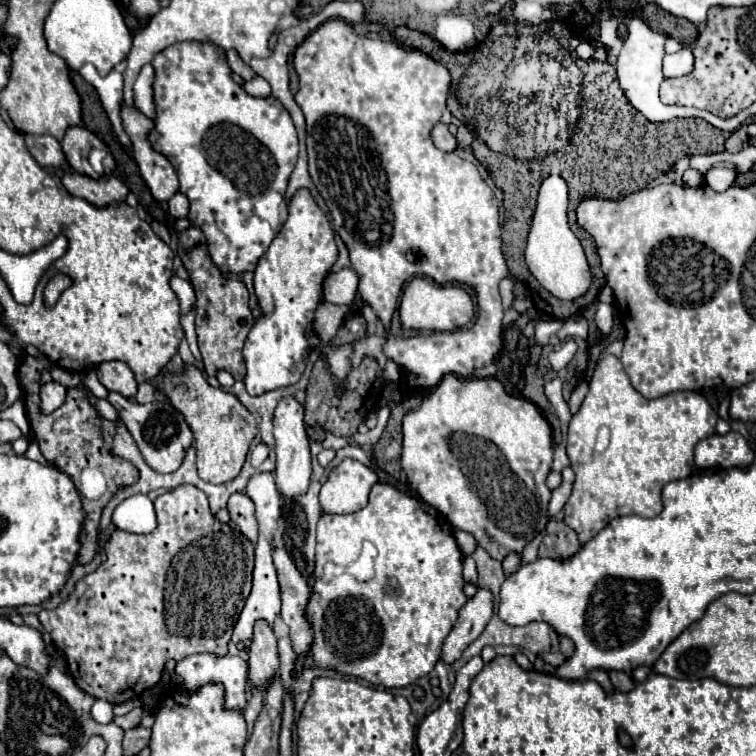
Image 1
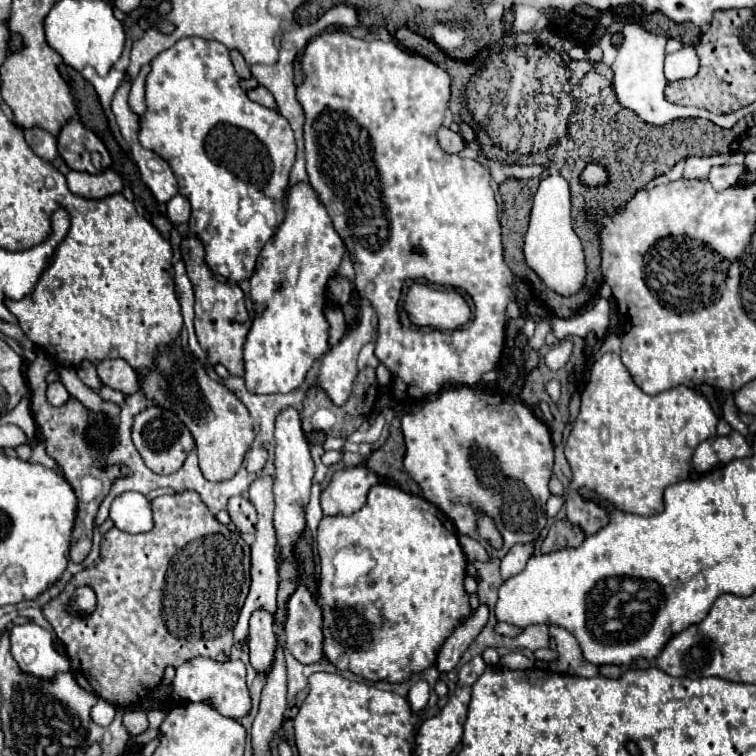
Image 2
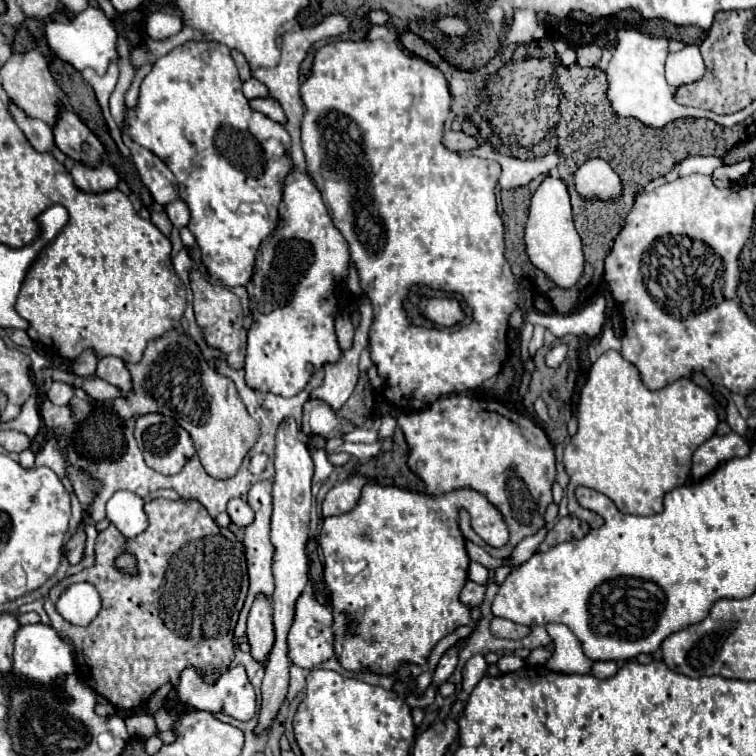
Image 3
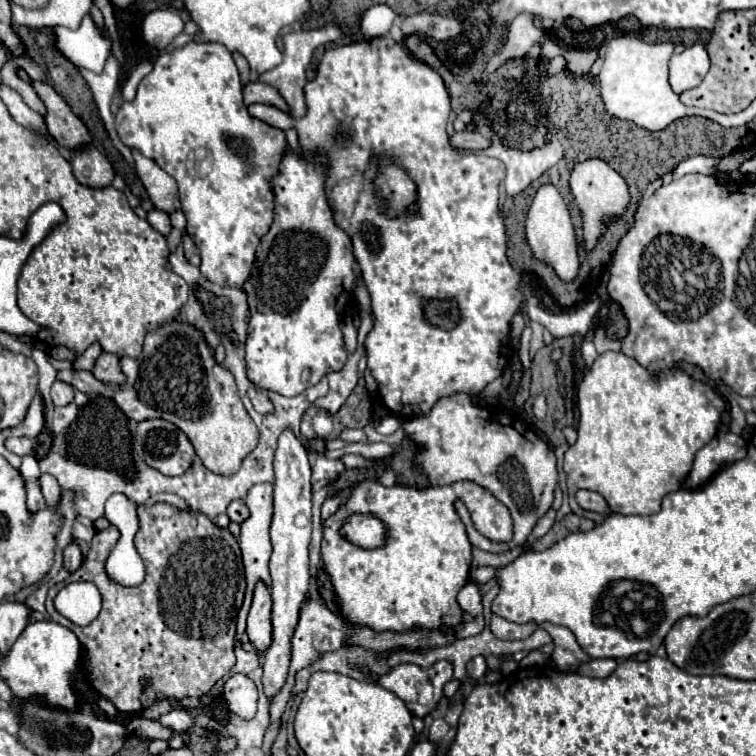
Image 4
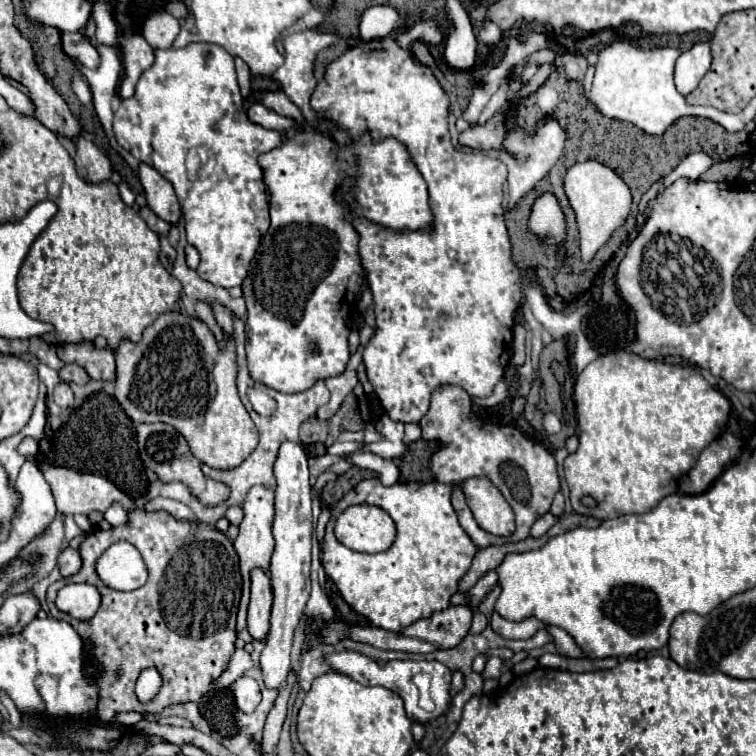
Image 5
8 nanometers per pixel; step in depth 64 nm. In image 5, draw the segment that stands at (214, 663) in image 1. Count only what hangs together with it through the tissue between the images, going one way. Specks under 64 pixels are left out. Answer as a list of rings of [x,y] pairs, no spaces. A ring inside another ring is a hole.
[[[242,676],[242,678],[234,680],[230,688],[234,694],[236,708],[244,714],[252,714],[256,710],[256,706],[260,704],[260,686],[256,684],[256,680]]]

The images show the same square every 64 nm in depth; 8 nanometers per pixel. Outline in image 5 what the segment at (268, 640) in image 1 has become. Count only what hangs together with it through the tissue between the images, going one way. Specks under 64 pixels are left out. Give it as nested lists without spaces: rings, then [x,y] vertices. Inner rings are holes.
[[[262,570],[252,572],[252,596],[248,606],[248,632],[254,640],[266,640],[270,632],[272,586],[270,576]]]

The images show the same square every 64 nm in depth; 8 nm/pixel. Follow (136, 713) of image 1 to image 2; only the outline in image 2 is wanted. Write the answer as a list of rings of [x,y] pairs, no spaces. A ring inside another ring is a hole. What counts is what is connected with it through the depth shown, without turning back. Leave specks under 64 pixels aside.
[[[130,710],[130,712],[126,712],[124,718],[122,718],[122,724],[124,724],[124,728],[126,728],[132,736],[136,736],[136,734],[140,734],[140,732],[144,732],[144,730],[148,728],[146,714],[144,714],[142,710]]]

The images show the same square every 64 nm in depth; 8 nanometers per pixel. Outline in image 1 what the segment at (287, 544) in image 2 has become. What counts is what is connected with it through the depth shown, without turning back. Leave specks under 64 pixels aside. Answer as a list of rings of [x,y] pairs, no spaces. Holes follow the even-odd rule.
[[[294,396],[282,398],[274,412],[274,438],[276,438],[276,468],[274,472],[278,492],[284,496],[290,496],[290,498],[296,498],[308,490],[312,468],[310,468],[308,434],[306,434],[306,426],[304,426],[304,406]]]

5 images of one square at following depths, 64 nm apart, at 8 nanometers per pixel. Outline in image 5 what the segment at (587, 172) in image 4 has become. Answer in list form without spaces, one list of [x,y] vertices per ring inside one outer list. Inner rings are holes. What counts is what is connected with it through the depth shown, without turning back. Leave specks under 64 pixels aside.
[[[586,160],[580,164],[574,164],[566,178],[564,178],[564,192],[570,200],[570,206],[576,212],[576,222],[580,228],[580,250],[582,250],[582,260],[590,262],[594,254],[598,252],[600,246],[612,236],[612,232],[624,224],[632,196],[626,186],[626,182],[608,166],[600,164],[598,160]]]

